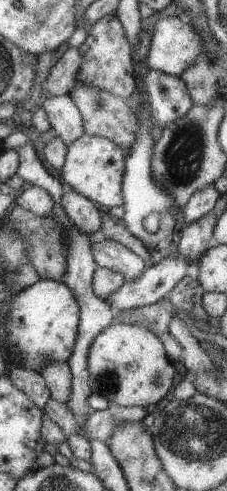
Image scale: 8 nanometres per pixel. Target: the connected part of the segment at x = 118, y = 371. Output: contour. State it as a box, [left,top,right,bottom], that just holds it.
[88,321,177,408]

